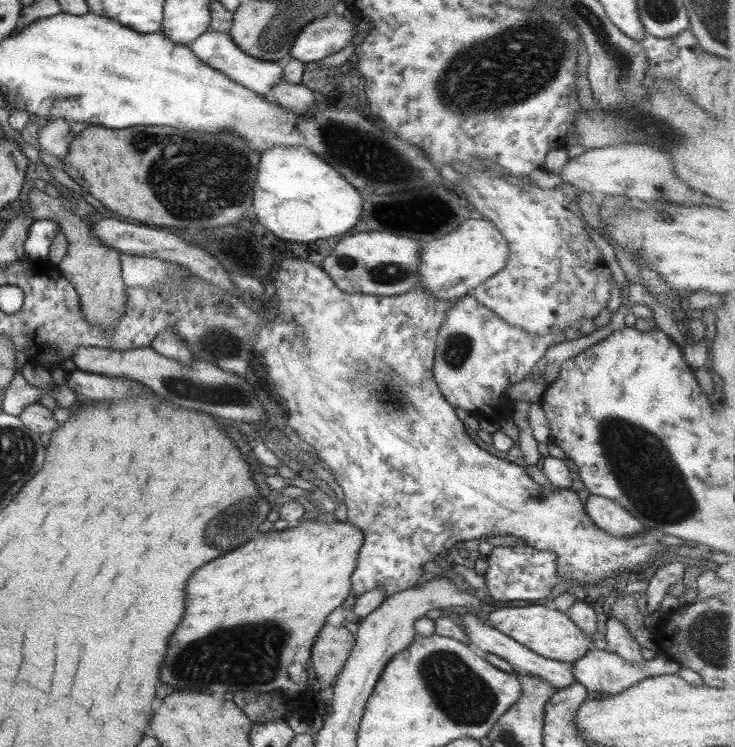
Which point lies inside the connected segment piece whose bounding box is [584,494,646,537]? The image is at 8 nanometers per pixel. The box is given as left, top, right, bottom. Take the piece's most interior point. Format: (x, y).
(607, 515)

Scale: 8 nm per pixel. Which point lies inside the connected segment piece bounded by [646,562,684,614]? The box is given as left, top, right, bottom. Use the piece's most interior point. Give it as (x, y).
(669, 574)

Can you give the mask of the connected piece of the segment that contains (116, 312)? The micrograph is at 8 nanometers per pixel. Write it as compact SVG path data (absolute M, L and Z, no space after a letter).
M34 186L29 188L26 196L26 204L28 204L26 214L30 214L33 221L51 218L58 224L58 228L67 239L65 256L60 258L56 265L61 276L66 278L75 289L82 317L89 324L94 324L96 328L107 331L107 328L114 326L124 313L124 300L117 300L117 282L121 282L122 279L119 253L113 248L105 247L105 244L90 232L93 223L88 223L71 210L67 210L60 198L50 197L45 191L41 192Z

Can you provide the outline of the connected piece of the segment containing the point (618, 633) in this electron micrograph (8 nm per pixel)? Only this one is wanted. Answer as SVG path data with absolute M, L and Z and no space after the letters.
M613 616L607 617L605 628L606 647L604 649L607 652L613 652L623 660L633 664L644 661L643 657L641 657L641 651L639 651L640 646L623 623L620 623Z

